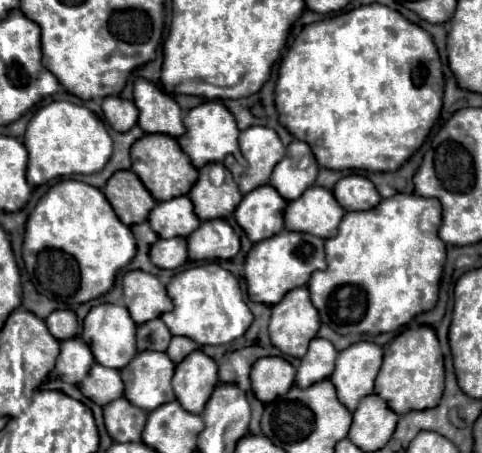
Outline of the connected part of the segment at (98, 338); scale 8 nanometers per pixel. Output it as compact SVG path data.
M103 303L103 305L95 305L85 321L83 321L83 341L87 341L95 361L103 367L111 367L111 369L123 369L135 355L137 355L137 347L135 347L135 321L131 321L131 315L127 313L125 307L119 305L111 305L111 303Z

